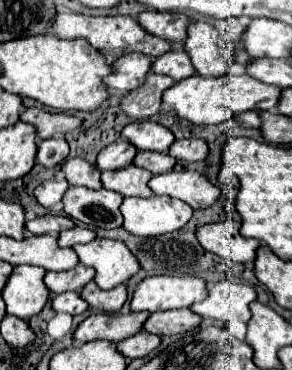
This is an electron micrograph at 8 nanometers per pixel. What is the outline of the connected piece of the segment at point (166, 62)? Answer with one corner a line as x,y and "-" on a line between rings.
184,49
170,51
170,53
164,53
162,57
156,57
152,61
152,71
174,77
174,81
194,75
194,67
190,65
190,57
186,55

